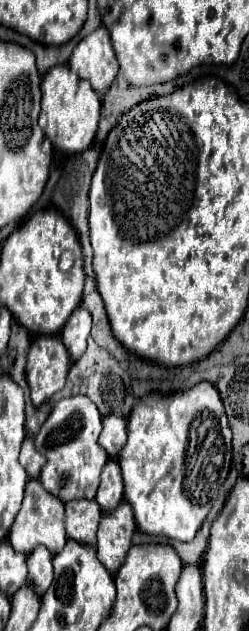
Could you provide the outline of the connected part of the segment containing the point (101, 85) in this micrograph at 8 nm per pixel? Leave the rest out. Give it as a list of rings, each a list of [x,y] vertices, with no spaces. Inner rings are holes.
[[[100,25],[90,35],[86,35],[74,47],[68,65],[72,71],[80,69],[80,77],[88,79],[96,93],[104,93],[118,73],[118,61],[112,49],[108,29]]]

